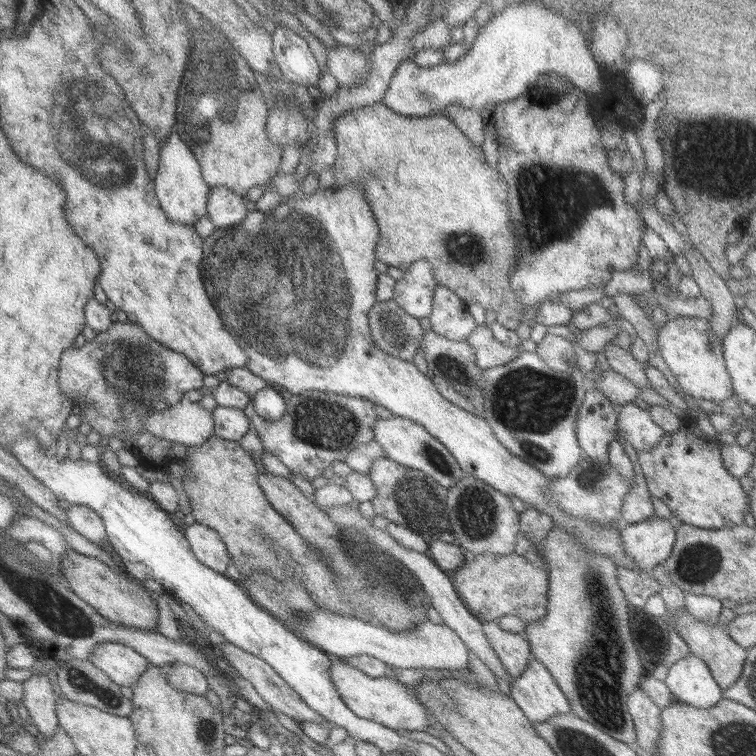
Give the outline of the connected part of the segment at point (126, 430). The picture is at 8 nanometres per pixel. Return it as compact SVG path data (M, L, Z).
M117 320L111 322L111 326L103 332L95 333L95 336L85 341L81 347L73 345L73 348L65 349L58 361L58 378L61 393L71 401L72 406L79 408L79 420L89 424L91 431L97 432L100 437L117 436L122 439L121 448L131 452L144 470L159 469L169 464L171 442L153 438L149 432L145 432L145 428L141 426L143 417L153 411L163 411L166 407L173 406L184 392L197 390L203 386L203 374L185 356L161 346L156 340L151 340L137 326Z

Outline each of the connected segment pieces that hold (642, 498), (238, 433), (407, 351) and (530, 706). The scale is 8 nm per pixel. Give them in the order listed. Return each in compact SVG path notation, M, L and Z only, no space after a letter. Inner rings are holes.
M635 476L631 489L622 498L619 517L622 517L628 524L635 524L653 516L651 497L646 489L646 484L643 482L643 478Z
M216 406L211 412L213 435L238 443L249 429L249 420L242 410Z
M393 299L375 301L368 312L368 326L373 344L383 352L412 363L423 331L416 318L405 314Z
M533 658L509 685L509 698L530 724L570 712L568 700L551 673Z

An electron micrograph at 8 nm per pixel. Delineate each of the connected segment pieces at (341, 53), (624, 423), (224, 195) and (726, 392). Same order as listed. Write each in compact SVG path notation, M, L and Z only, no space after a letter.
M335 45L327 49L326 72L332 76L340 88L357 85L367 74L367 54L351 46Z
M631 402L617 408L615 432L623 438L627 444L630 444L630 446L635 449L635 452L651 449L665 434L664 430L659 428L659 426L651 420L646 410L637 407L637 405Z
M213 187L207 195L205 217L214 228L229 227L241 223L248 208L246 198L231 192L227 188Z
M668 317L663 326L656 330L656 345L658 355L663 358L677 386L685 394L689 394L694 400L706 400L709 405L731 398L733 392L724 367L722 338L717 338L711 332L707 319Z

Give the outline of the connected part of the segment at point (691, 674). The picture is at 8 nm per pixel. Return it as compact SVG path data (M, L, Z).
M691 654L667 666L663 684L675 702L694 708L711 708L722 698L723 690L713 680L709 667Z

